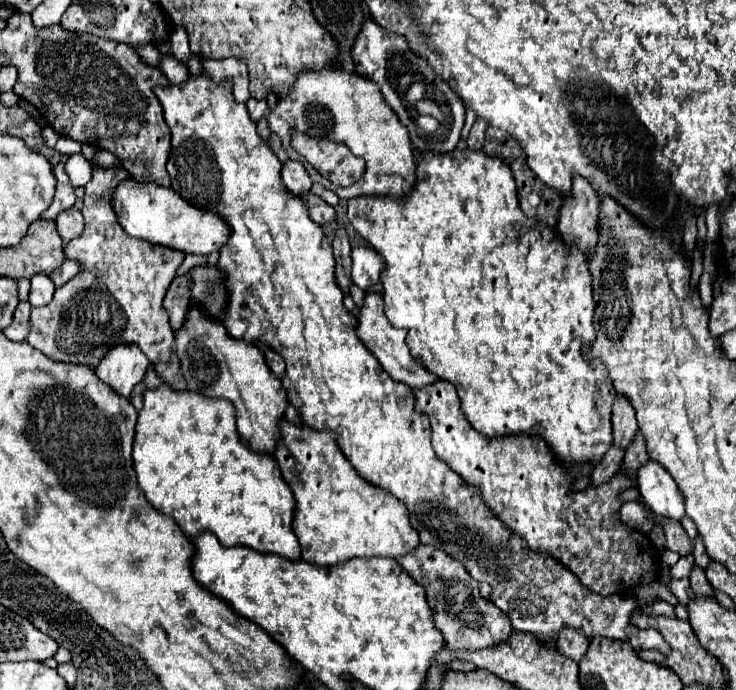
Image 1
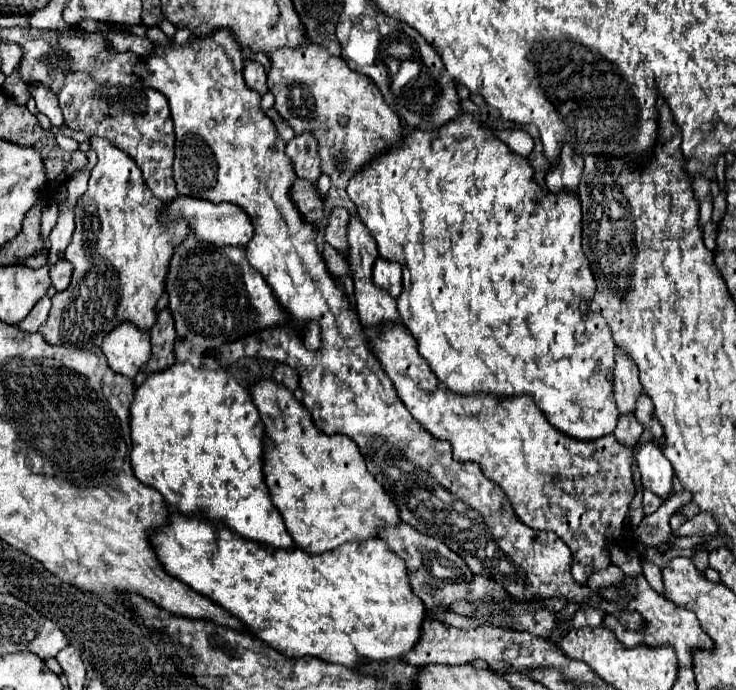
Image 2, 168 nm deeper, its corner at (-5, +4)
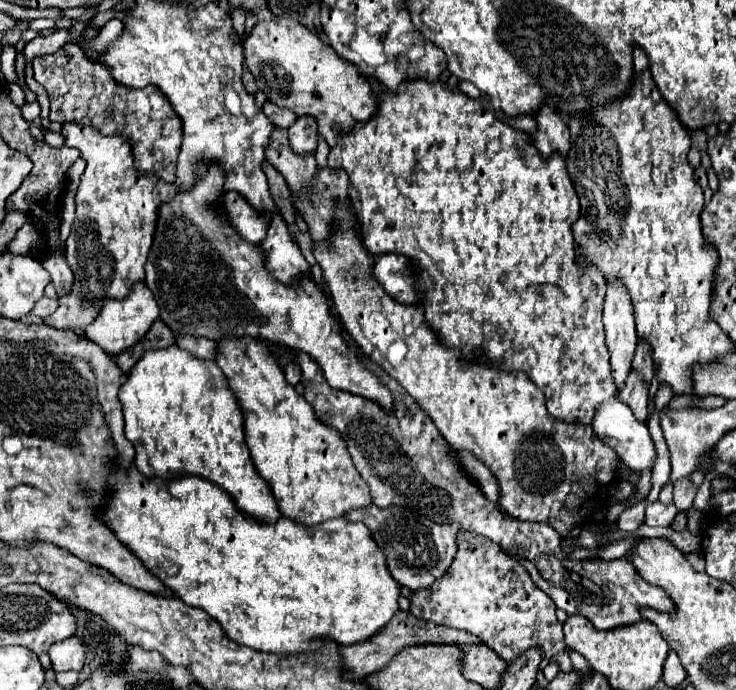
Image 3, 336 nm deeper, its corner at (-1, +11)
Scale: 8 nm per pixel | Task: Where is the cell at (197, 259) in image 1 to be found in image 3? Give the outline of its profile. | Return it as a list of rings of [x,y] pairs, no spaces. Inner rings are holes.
[[[140,282],[132,286],[132,292],[124,300],[104,300],[104,308],[96,316],[94,324],[86,328],[86,338],[94,340],[94,344],[98,344],[104,352],[116,356],[118,352],[134,346],[140,340],[140,336],[148,332],[148,328],[156,318],[158,318],[158,304],[148,286]]]

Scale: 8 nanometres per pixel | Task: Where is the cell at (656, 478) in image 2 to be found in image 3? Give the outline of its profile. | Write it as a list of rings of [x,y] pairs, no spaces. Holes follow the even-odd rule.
[[[612,396],[612,400],[606,400],[604,404],[596,406],[596,412],[594,412],[594,418],[592,418],[592,428],[594,428],[596,436],[600,436],[600,440],[604,444],[614,448],[616,454],[620,456],[620,460],[626,466],[630,466],[632,470],[642,472],[642,470],[654,466],[656,448],[654,448],[654,442],[650,438],[650,432],[648,432],[646,424],[638,422],[634,418],[632,410],[628,406],[624,406],[624,402],[618,396]]]

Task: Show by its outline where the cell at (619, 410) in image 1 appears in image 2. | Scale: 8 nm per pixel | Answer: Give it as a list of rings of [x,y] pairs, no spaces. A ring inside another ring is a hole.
[[[616,351],[616,371],[614,371],[614,397],[616,407],[622,413],[636,409],[636,399],[642,395],[642,387],[638,381],[638,371],[632,359],[620,351]]]

